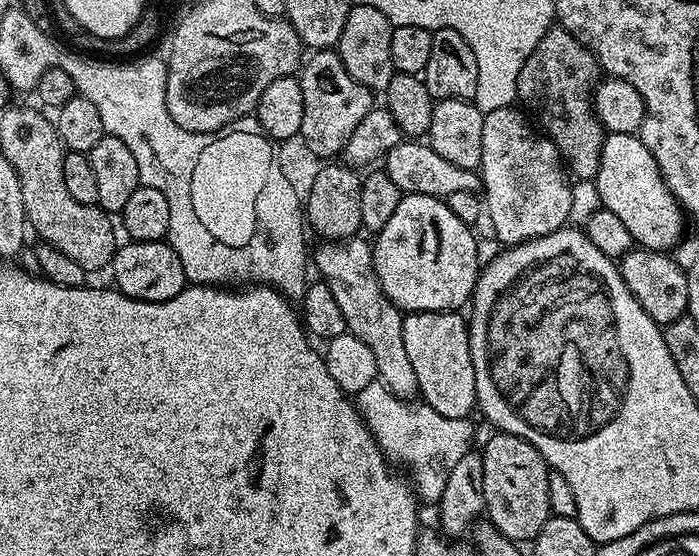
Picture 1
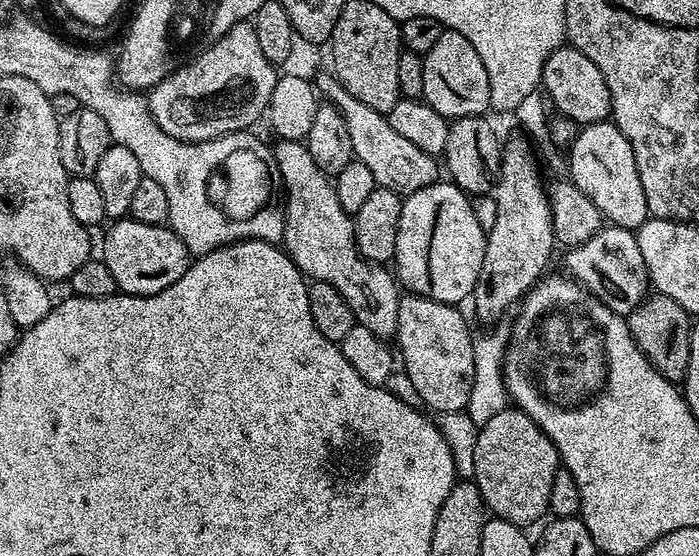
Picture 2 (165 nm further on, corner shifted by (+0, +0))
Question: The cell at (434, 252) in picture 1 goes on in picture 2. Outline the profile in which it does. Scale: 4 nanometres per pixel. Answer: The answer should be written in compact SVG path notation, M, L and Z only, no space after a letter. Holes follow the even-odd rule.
M437 182L403 197L394 275L409 293L460 306L475 292L486 233L479 226L472 203L468 193L451 182Z

